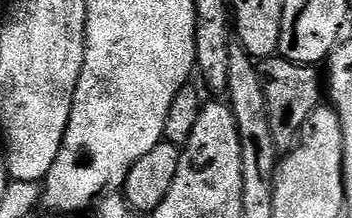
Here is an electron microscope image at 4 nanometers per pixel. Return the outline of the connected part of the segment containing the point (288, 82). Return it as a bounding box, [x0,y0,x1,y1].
[259,55,322,155]

